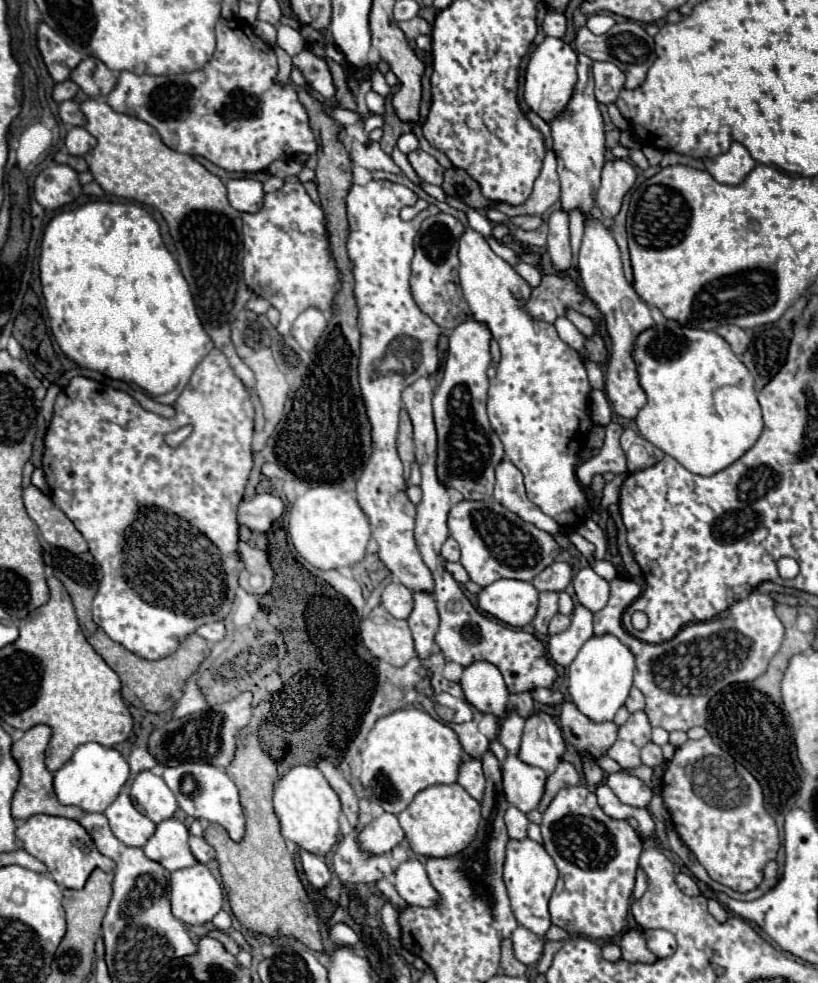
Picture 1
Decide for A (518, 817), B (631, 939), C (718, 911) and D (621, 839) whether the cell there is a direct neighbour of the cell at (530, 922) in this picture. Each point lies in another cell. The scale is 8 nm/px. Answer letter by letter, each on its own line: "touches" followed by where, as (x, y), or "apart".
A: touches (517, 839)
B: apart
C: apart
D: touches (556, 880)

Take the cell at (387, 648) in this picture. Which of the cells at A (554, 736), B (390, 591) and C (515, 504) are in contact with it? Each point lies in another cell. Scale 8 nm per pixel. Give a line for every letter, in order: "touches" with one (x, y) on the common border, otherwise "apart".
A: apart
B: touches (391, 614)
C: apart

